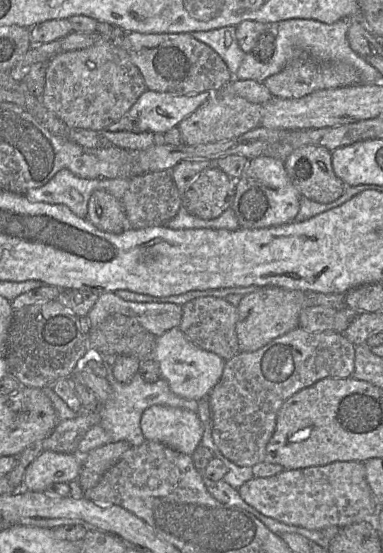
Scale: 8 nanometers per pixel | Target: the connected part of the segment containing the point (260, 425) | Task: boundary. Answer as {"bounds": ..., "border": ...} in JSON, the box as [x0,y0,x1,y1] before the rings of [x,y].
{"bounds":[208,327,355,466],"border":[[[297,327],[254,352],[239,352],[224,365],[219,382],[208,395],[211,411],[212,438],[221,453],[238,466],[254,466],[265,459],[277,412],[283,403],[300,390],[324,378],[348,378],[355,367],[355,345],[335,331],[308,332]]]}

